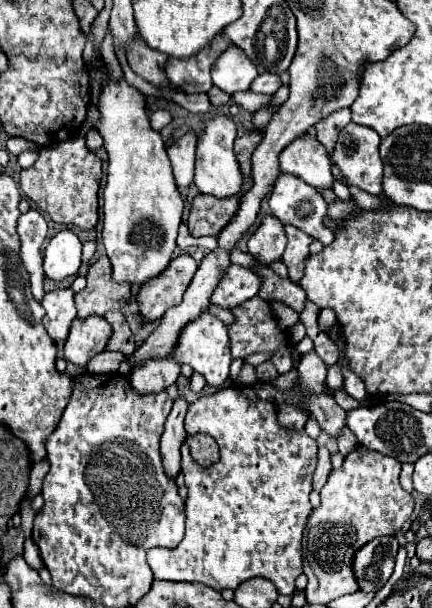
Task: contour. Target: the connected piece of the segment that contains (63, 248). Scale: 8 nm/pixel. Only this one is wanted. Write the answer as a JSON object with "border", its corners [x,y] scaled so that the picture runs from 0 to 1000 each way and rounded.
{"border":[[[167,378],[134,382],[106,405],[102,447],[120,461],[144,461],[181,451],[190,434],[190,398]]]}

